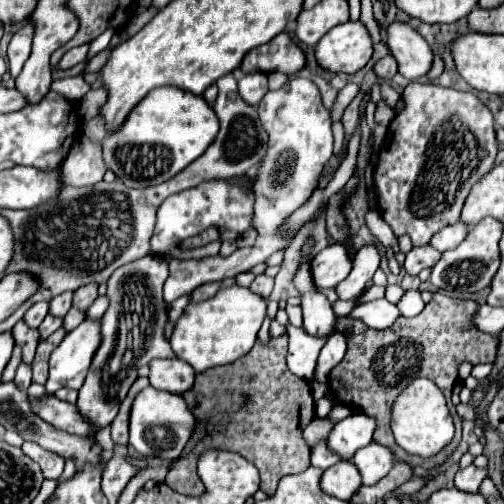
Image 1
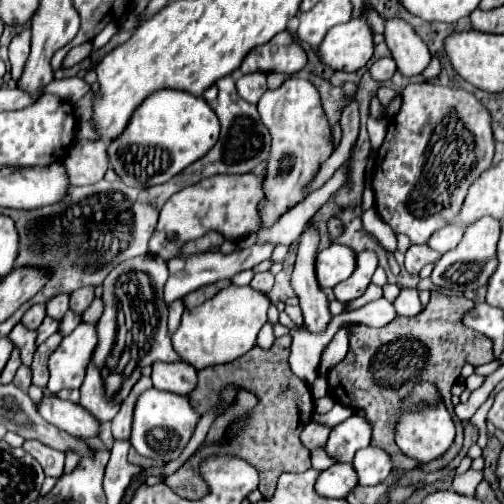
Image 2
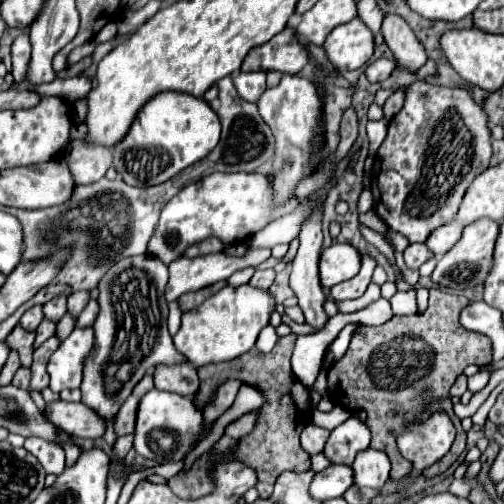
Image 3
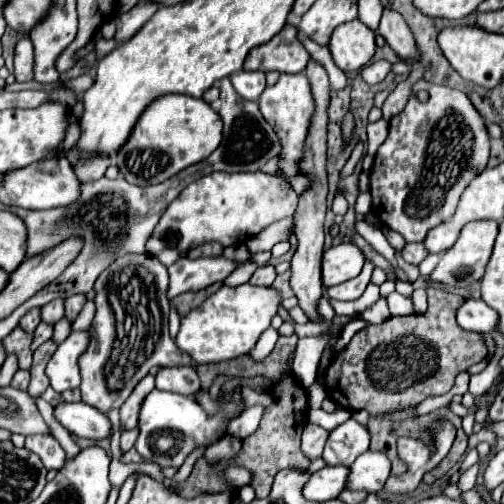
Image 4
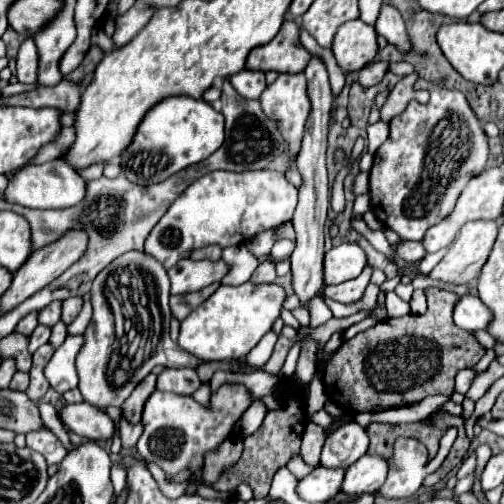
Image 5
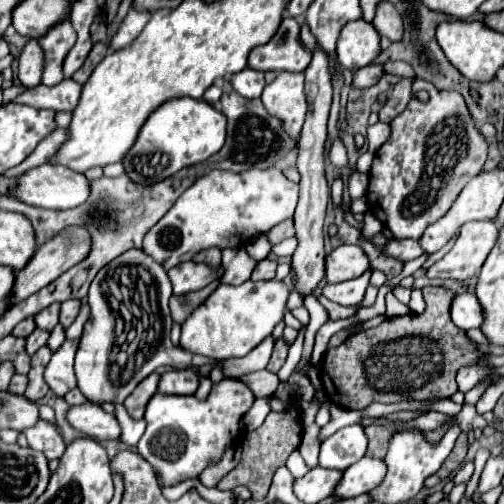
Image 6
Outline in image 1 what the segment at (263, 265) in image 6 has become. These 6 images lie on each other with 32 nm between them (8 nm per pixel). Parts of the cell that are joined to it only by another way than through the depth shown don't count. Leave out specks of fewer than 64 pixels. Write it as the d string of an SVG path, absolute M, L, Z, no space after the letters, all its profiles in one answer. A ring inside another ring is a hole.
M258 274L250 286L250 290L262 298L268 298L270 292L272 292L272 286L274 286L274 278L268 278L264 274Z

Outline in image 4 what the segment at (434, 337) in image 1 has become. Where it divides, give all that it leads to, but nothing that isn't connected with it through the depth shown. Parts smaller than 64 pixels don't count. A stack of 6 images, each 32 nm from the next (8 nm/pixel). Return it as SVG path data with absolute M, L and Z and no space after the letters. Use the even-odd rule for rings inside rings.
M428 288L428 310L424 314L396 316L378 326L366 326L356 332L350 344L338 358L334 358L326 370L326 392L332 402L346 410L366 410L370 415L367 424L372 436L370 448L384 452L392 462L392 472L396 476L406 472L406 466L398 460L397 440L400 436L411 436L421 439L430 448L433 442L429 429L440 420L448 420L458 426L458 436L448 456L430 472L426 472L426 482L442 478L466 452L468 436L466 436L460 417L449 409L449 404L438 411L425 416L392 422L380 419L379 416L406 410L418 406L428 396L442 396L450 391L455 378L468 366L478 364L488 356L488 346L484 338L476 332L466 332L456 322L456 310L464 304L464 296L456 296L450 292L442 292L438 288Z

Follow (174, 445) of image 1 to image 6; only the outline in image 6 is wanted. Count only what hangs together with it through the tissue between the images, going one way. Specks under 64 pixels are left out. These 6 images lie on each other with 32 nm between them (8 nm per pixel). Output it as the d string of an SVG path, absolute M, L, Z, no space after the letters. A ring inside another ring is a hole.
M222 380L212 388L204 402L196 400L196 396L156 392L146 404L146 432L136 444L136 450L146 462L152 464L152 468L160 472L160 482L164 486L172 486L188 478L198 478L210 462L222 456L226 446L230 446L236 438L244 438L240 420L252 402L252 390L238 380Z

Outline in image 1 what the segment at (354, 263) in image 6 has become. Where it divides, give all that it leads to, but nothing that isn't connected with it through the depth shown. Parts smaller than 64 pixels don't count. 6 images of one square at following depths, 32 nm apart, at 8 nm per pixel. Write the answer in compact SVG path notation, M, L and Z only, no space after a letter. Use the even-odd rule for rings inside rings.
M340 244L326 246L310 262L312 282L318 290L336 288L336 284L340 284L350 270L352 270L352 258L348 254L348 248Z

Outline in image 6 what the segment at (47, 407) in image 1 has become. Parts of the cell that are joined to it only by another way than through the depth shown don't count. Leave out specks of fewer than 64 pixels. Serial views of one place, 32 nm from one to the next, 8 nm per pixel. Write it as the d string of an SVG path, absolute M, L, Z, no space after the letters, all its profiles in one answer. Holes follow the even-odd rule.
M86 402L78 406L70 406L66 412L66 420L76 432L80 432L80 436L88 436L98 442L120 440L118 420L96 404Z

